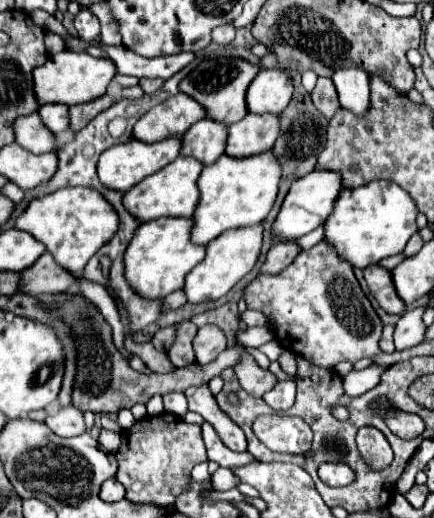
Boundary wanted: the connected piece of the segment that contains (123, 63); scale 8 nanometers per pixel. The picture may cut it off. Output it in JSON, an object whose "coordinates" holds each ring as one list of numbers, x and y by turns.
{"coordinates":[[100,40,94,42,94,46,102,48,116,64,120,74,136,76,136,78,170,78,172,74,180,72,188,62,194,60,192,52,184,54,174,54,174,56,160,56,155,58,144,58,136,56,134,52,126,50,122,44,118,46,104,46]]}

